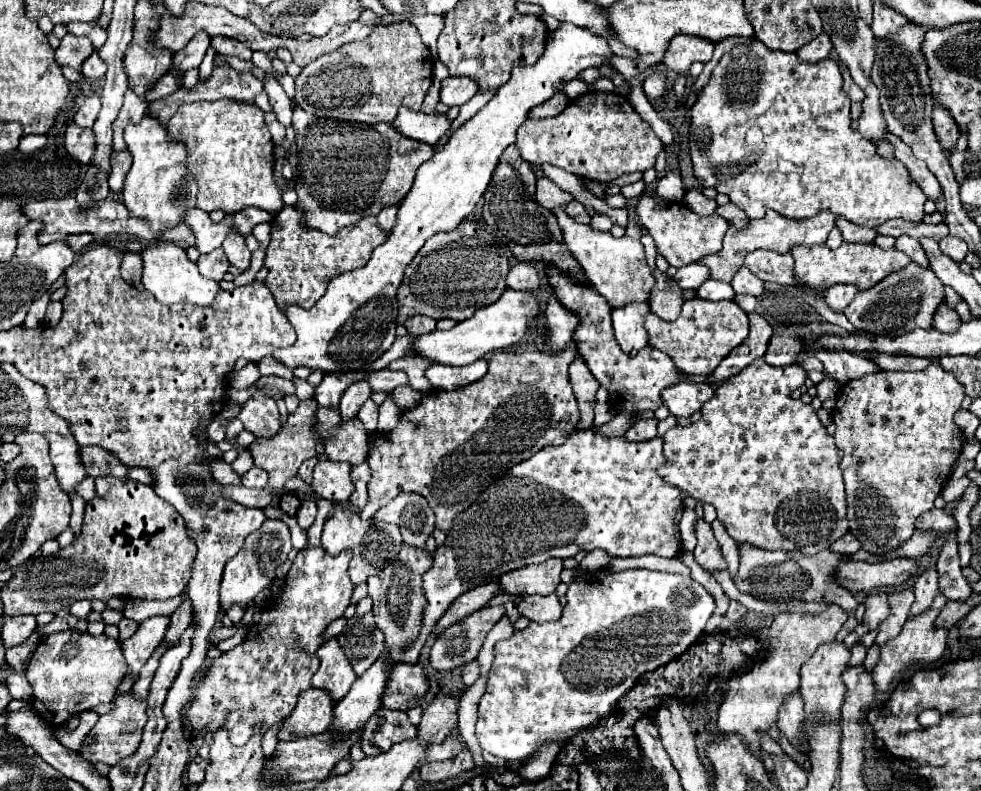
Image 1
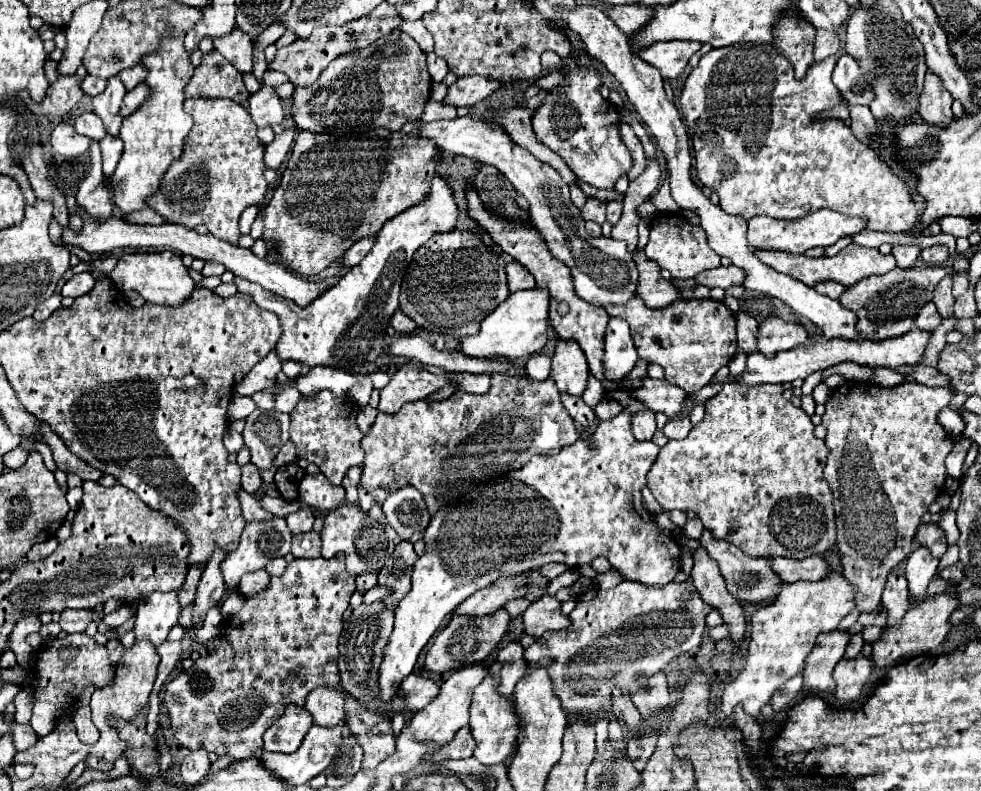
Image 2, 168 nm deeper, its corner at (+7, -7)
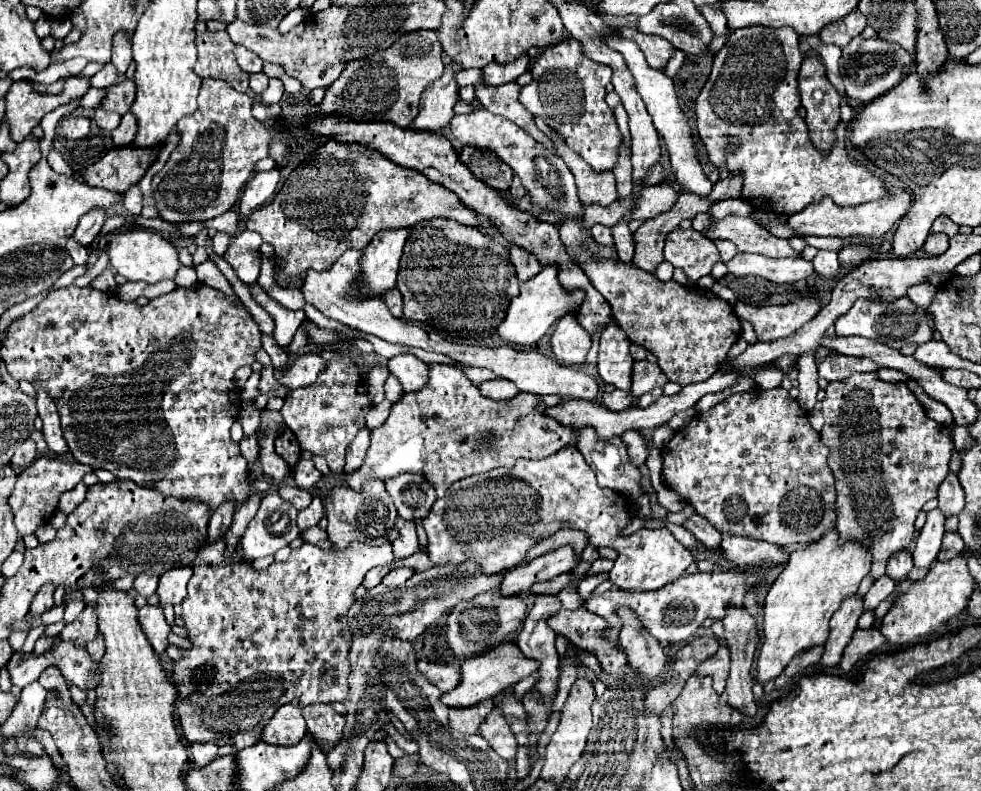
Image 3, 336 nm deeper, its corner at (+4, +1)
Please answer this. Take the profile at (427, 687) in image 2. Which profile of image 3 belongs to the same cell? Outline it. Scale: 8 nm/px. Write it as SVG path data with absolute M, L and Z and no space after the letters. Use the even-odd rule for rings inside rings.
M427 658L419 660L419 672L425 674L441 692L449 692L459 684L459 668L429 662Z

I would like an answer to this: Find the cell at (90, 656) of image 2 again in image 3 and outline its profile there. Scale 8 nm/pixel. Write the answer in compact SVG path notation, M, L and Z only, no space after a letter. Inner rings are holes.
M89 604L79 614L79 618L75 618L75 622L69 622L61 632L63 640L73 640L79 646L85 646L95 636L97 636L97 614L95 614L93 606L89 606Z

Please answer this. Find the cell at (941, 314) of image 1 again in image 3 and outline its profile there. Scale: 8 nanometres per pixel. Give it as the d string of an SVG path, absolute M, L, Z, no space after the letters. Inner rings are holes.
M921 282L919 286L911 286L911 290L907 290L907 296L919 306L919 308L927 308L929 302L933 300L937 288L929 282Z

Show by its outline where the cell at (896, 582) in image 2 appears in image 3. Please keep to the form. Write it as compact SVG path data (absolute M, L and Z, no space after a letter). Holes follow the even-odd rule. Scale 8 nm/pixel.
M909 550L895 552L895 554L887 560L887 574L889 574L893 580L897 580L897 582L903 580L911 568L913 568L913 562L911 562L911 552L909 552Z

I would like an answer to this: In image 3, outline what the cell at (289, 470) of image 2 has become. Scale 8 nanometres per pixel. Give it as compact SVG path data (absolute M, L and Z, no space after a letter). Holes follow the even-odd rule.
M287 426L283 428L283 434L275 440L275 450L291 466L295 466L295 462L299 462L299 458L301 458L301 448L295 442L295 434L291 434L291 430L287 430Z

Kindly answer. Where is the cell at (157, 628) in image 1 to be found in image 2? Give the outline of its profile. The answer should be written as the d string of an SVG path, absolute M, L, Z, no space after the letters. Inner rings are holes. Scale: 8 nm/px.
M156 592L142 600L136 610L134 634L136 642L148 638L156 648L166 640L170 628L178 624L178 598L176 592Z

